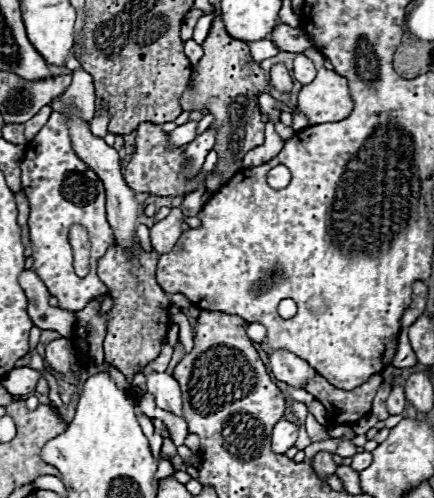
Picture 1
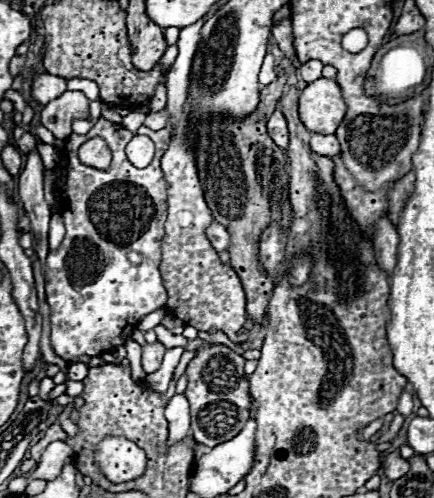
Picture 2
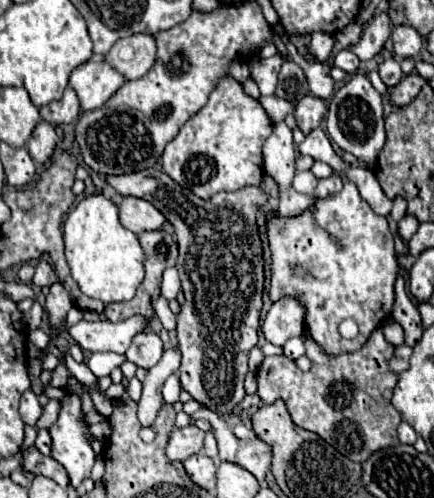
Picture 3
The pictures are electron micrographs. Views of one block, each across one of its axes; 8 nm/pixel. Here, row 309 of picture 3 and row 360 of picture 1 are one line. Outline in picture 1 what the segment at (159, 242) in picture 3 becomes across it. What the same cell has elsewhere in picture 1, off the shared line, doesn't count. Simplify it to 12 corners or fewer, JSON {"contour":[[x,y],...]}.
{"contour":[[114,242],[98,276],[116,302],[106,362],[130,384],[160,354],[170,294],[158,252]]}

